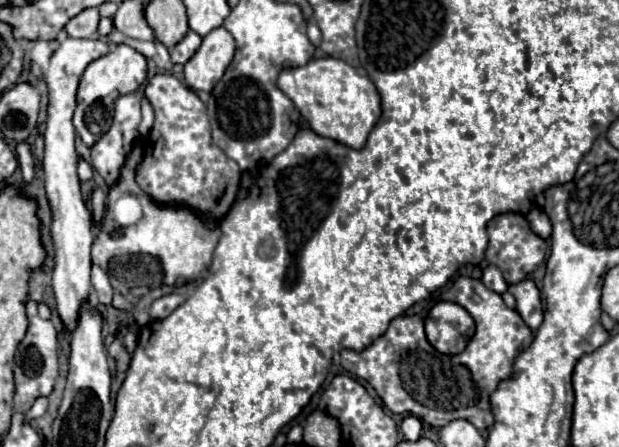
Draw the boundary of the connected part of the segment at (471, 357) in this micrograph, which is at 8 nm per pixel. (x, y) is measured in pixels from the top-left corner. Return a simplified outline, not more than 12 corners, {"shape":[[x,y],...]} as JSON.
{"shape":[[479,279],[441,299],[475,335],[437,353],[417,315],[395,317],[341,365],[391,413],[493,425],[489,393],[533,333]]}

